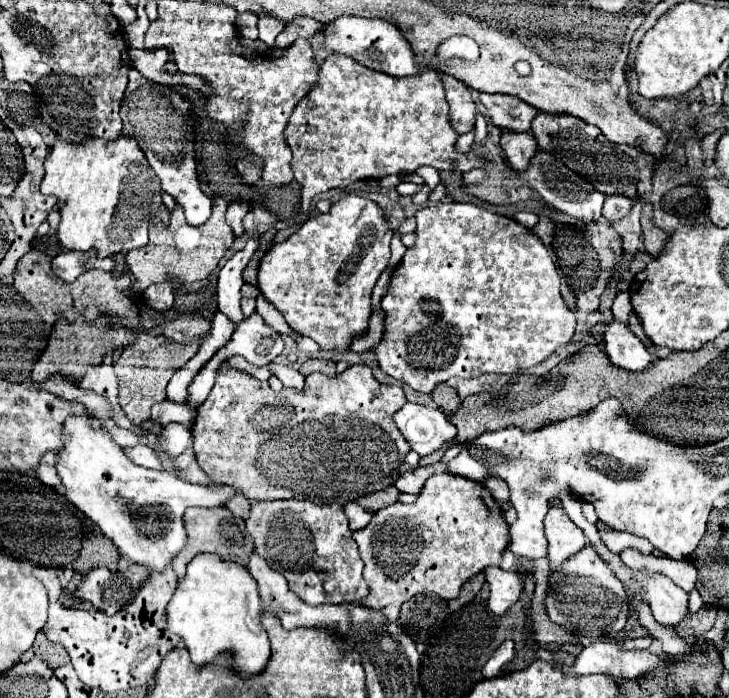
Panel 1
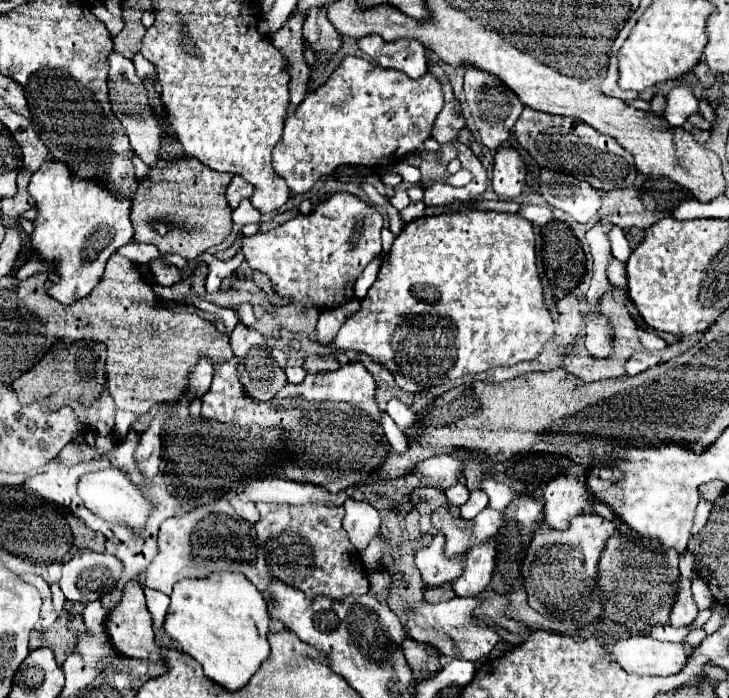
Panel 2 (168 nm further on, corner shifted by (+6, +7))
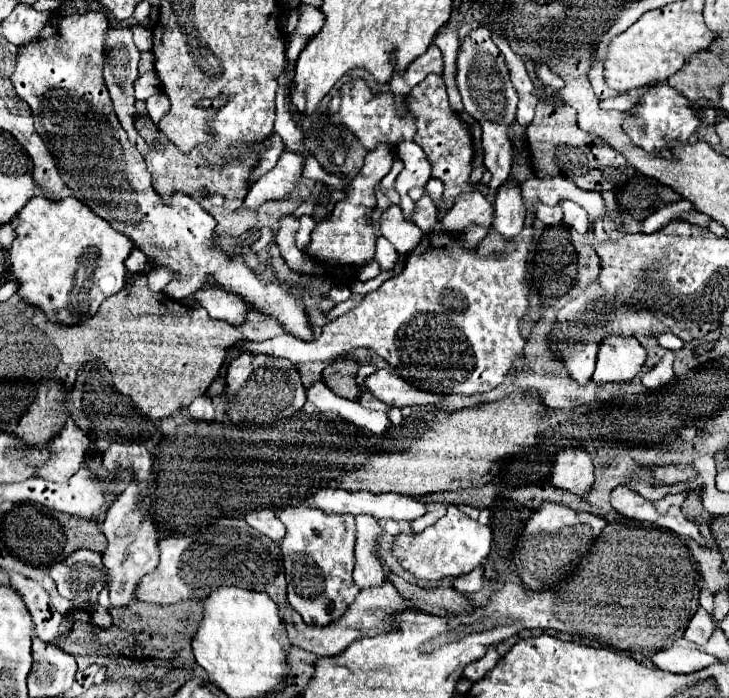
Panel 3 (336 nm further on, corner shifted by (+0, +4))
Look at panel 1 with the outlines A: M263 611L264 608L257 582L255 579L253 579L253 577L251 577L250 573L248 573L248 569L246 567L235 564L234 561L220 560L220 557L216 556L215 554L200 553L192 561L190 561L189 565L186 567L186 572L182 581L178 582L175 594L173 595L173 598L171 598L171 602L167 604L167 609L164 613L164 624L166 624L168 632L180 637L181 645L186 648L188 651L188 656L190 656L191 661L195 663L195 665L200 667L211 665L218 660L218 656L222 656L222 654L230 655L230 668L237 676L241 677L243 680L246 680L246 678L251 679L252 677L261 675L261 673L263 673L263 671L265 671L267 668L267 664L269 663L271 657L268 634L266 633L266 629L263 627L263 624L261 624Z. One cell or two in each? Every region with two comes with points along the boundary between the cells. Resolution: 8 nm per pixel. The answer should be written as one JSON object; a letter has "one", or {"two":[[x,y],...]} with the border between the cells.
{"A":"one"}

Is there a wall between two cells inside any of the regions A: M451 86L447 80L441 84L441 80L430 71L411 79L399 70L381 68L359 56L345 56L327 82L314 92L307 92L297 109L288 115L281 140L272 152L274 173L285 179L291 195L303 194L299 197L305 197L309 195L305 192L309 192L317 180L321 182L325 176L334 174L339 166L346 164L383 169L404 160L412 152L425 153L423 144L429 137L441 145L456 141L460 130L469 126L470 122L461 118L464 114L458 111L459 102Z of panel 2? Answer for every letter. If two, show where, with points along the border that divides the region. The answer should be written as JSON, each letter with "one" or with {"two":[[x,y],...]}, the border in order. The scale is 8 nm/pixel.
{"A":{"two":[[443,84],[444,103],[433,122],[431,136]]}}

